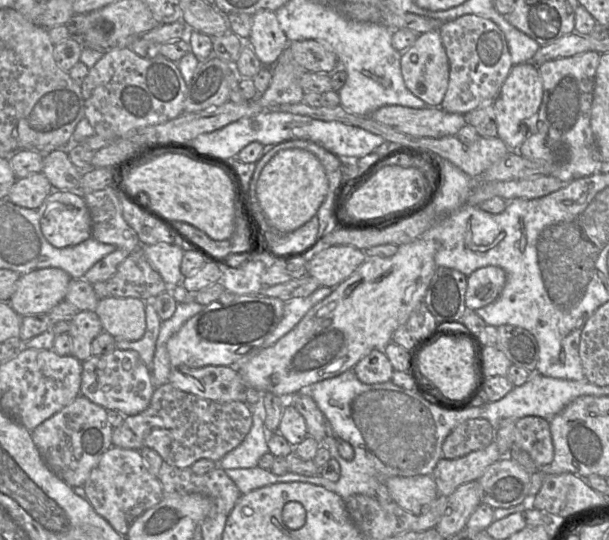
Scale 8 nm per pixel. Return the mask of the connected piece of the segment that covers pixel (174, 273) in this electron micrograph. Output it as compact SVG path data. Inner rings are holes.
M157 243L154 245L142 246L143 252L166 284L179 284L183 279L180 265L184 250L177 245L168 243Z

